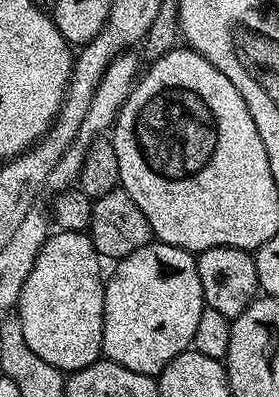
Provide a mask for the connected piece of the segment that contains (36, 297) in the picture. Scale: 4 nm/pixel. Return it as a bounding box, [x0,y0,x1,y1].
[18,230,106,372]

